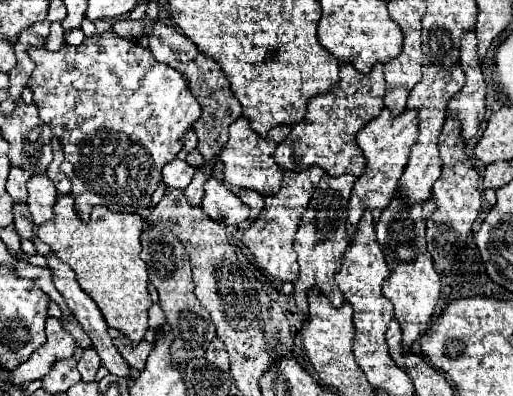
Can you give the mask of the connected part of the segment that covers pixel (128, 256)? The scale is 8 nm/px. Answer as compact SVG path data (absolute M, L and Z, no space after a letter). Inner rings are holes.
M59 195L57 203L53 207L53 219L45 221L37 227L37 235L43 243L51 247L53 253L57 253L65 263L71 265L75 271L77 283L81 289L97 303L97 307L103 313L103 319L109 327L119 329L123 335L131 339L131 343L139 343L145 337L147 331L147 311L151 307L151 295L147 293L147 265L141 261L141 231L143 231L143 219L135 213L115 213L109 211L103 205L97 205L91 211L89 223L81 223L79 217L73 211L73 195Z

